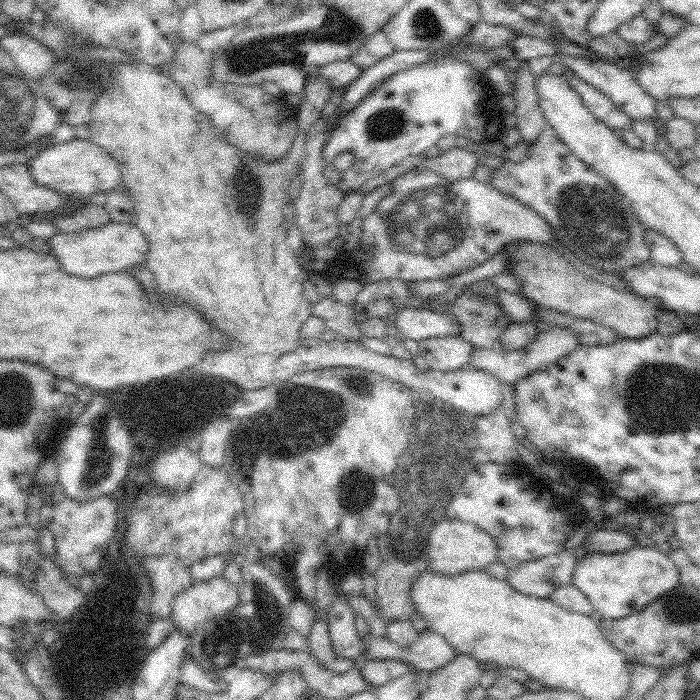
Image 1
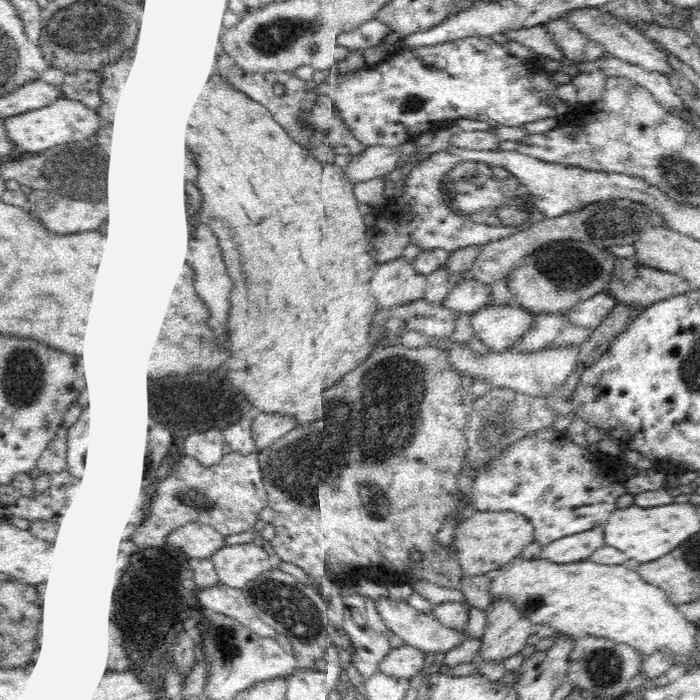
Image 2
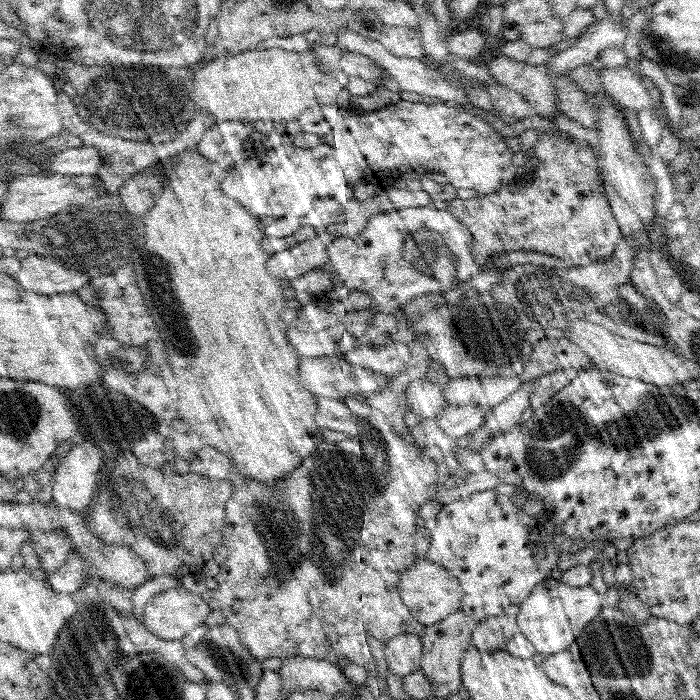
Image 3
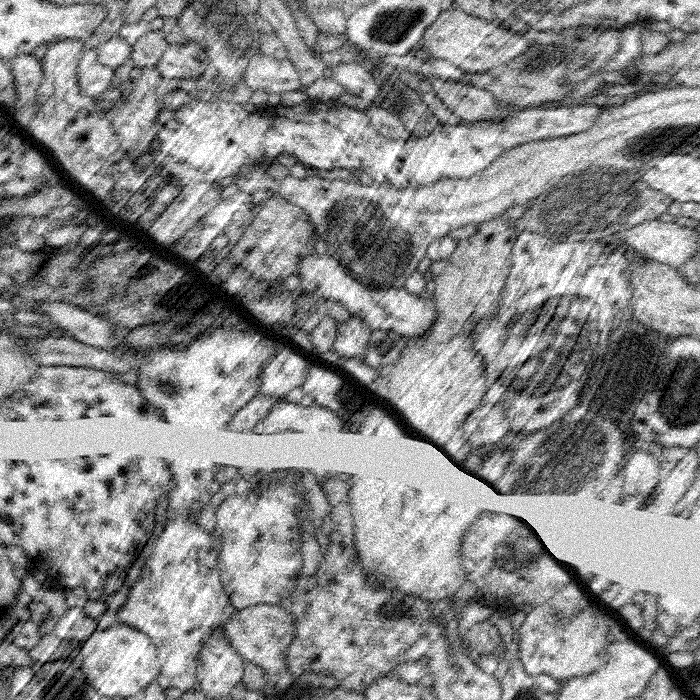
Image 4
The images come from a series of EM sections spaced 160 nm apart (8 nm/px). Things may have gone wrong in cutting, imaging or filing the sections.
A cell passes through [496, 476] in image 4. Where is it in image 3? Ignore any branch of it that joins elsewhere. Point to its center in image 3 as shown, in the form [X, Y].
[210, 463]

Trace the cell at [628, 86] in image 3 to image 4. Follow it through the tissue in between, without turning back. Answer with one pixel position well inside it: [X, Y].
[95, 79]

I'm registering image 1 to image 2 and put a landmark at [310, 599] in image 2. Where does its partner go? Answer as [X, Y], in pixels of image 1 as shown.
[269, 606]

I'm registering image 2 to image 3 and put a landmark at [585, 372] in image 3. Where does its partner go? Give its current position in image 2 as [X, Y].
[669, 296]

